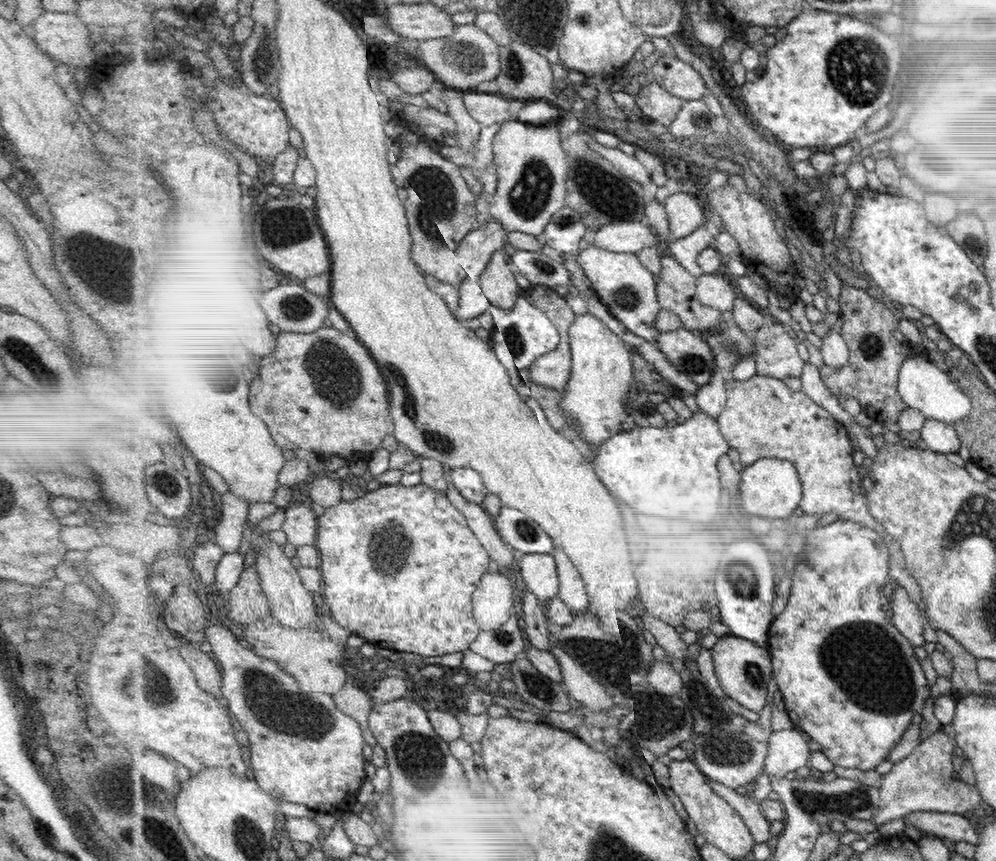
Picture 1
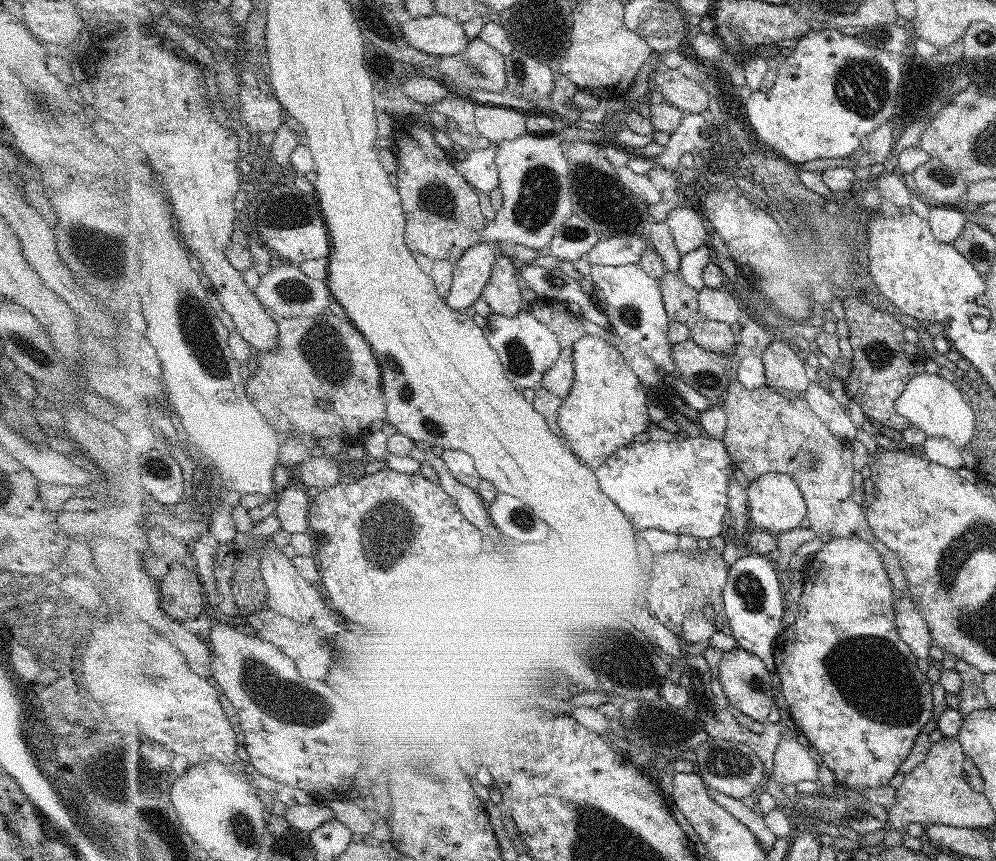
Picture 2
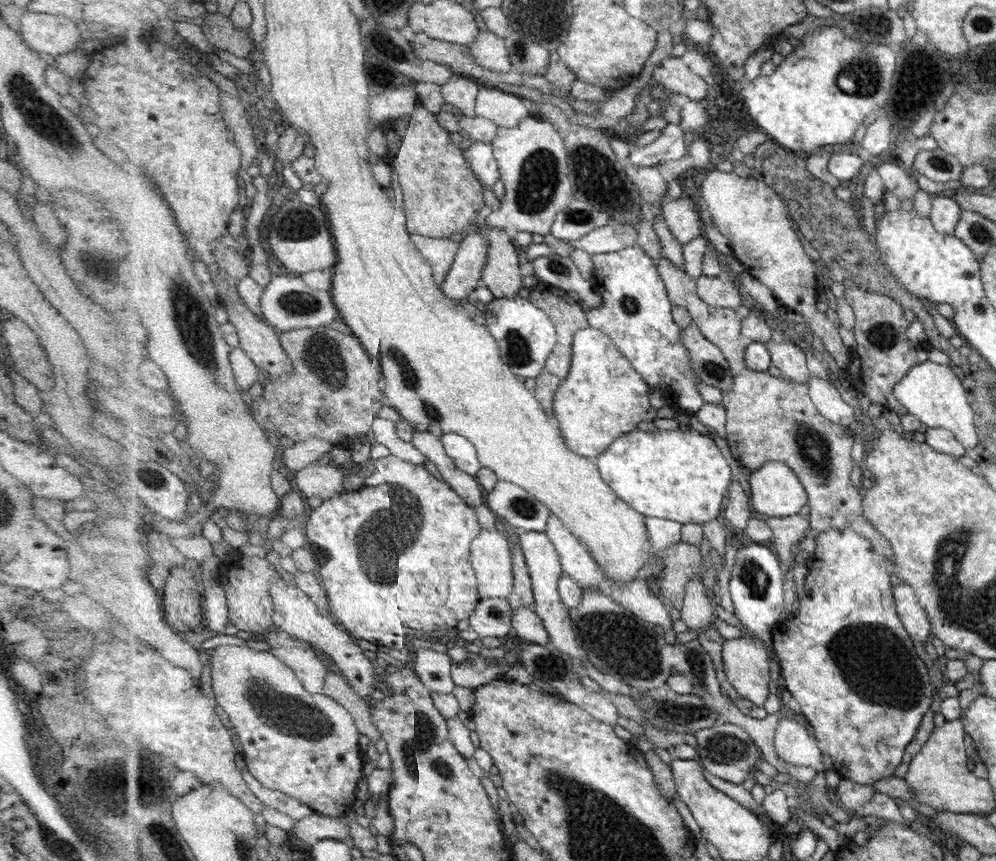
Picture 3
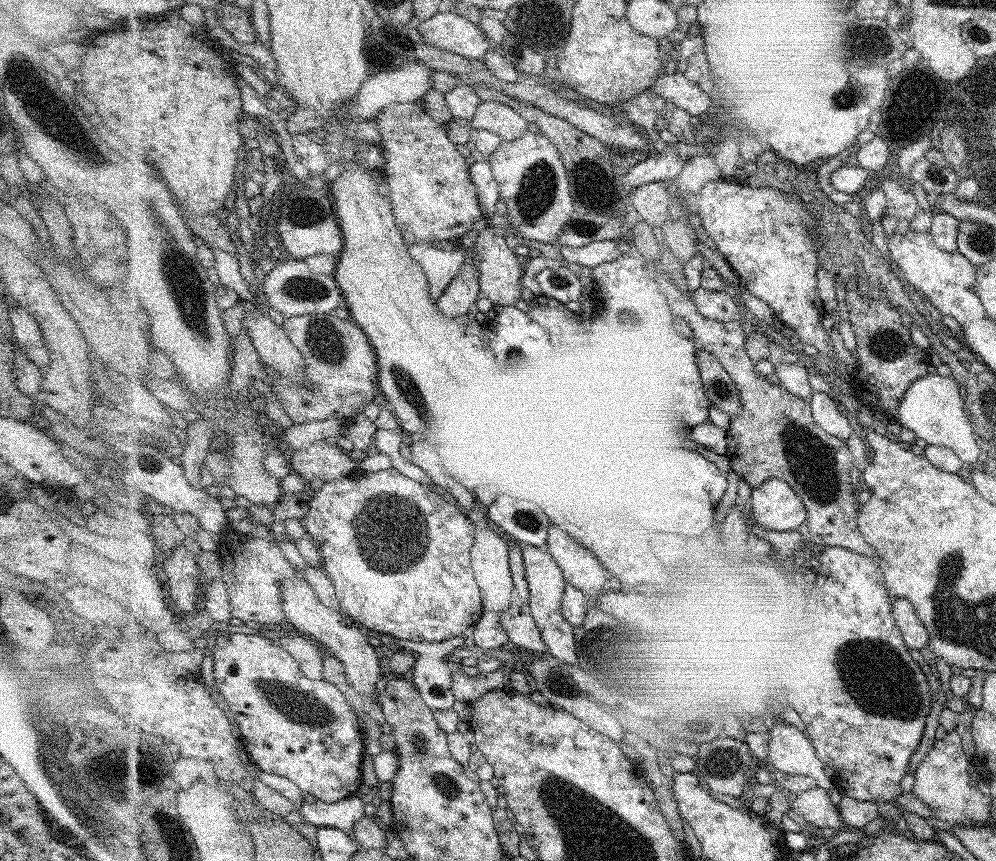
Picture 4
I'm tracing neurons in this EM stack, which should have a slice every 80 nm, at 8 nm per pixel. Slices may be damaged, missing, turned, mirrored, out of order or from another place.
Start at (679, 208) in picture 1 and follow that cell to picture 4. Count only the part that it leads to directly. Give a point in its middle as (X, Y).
(680, 238)

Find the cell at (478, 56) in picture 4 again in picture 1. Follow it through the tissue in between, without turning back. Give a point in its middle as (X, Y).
(416, 23)

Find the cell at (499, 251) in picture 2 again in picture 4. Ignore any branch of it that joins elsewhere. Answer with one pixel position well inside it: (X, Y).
(465, 292)

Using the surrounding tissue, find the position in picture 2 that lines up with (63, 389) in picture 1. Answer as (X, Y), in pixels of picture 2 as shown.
(57, 376)

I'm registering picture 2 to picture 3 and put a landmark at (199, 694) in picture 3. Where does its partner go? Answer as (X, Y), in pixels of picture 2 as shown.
(199, 681)

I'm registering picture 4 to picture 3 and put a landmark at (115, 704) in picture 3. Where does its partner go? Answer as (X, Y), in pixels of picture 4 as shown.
(115, 691)

